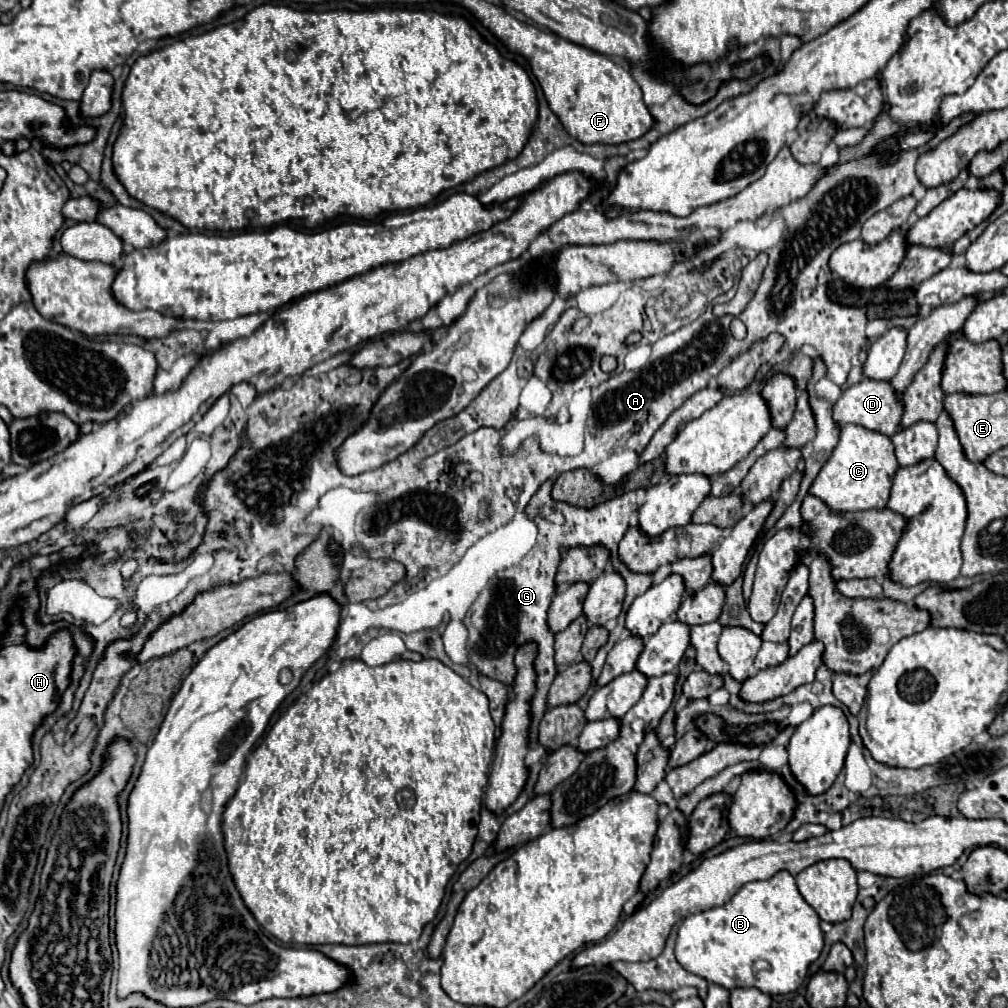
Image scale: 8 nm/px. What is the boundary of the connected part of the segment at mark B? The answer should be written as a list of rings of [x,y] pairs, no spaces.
[[[780,871],[768,881],[746,883],[722,907],[688,915],[678,929],[676,959],[686,971],[704,977],[706,981],[716,983],[724,989],[756,987],[766,995],[784,995],[796,991],[802,985],[808,967],[818,959],[822,947],[824,939],[820,931],[820,917],[802,899],[794,877],[788,871]]]

